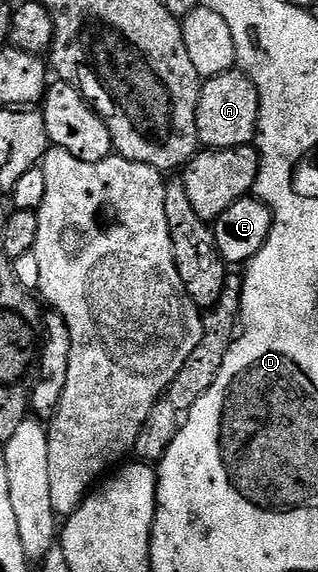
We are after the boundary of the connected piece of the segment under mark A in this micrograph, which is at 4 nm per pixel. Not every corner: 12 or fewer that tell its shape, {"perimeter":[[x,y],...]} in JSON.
{"perimeter":[[230,71],[202,84],[205,149],[253,145],[259,91]]}

